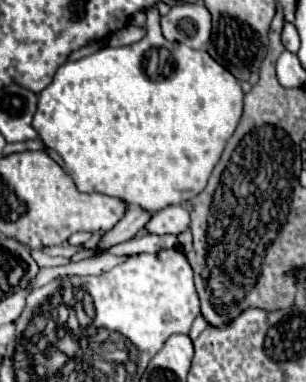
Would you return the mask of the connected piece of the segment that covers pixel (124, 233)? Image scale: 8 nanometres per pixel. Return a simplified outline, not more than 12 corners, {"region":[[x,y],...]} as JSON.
{"region":[[129,207],[111,231],[103,233],[97,247],[143,235],[149,211]]}

